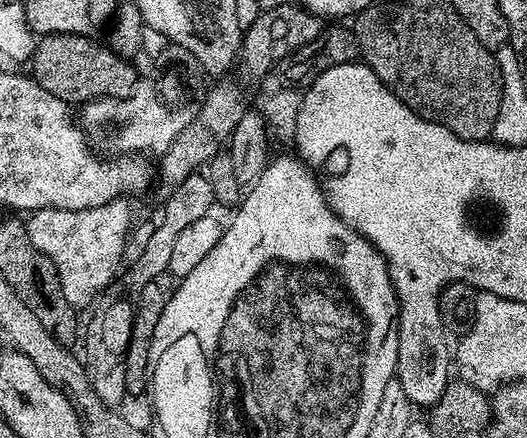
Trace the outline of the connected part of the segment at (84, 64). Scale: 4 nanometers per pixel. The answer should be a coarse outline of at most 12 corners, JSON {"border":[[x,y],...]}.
{"border":[[42,35],[32,79],[64,104],[125,100],[139,83],[94,37]]}

